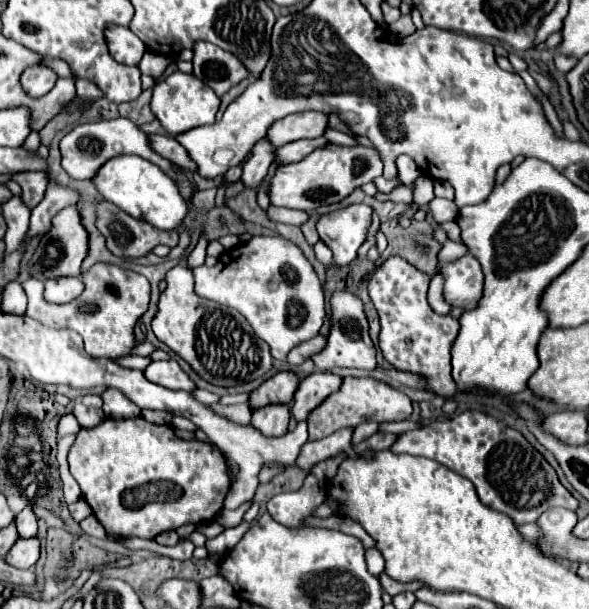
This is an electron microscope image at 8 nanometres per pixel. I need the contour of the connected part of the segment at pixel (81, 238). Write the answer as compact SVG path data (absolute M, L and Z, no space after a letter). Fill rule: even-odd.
M67 207L57 213L53 227L47 235L41 237L39 247L29 263L29 271L35 279L53 279L53 277L77 277L81 275L81 263L89 251L89 233L81 221L77 207Z

